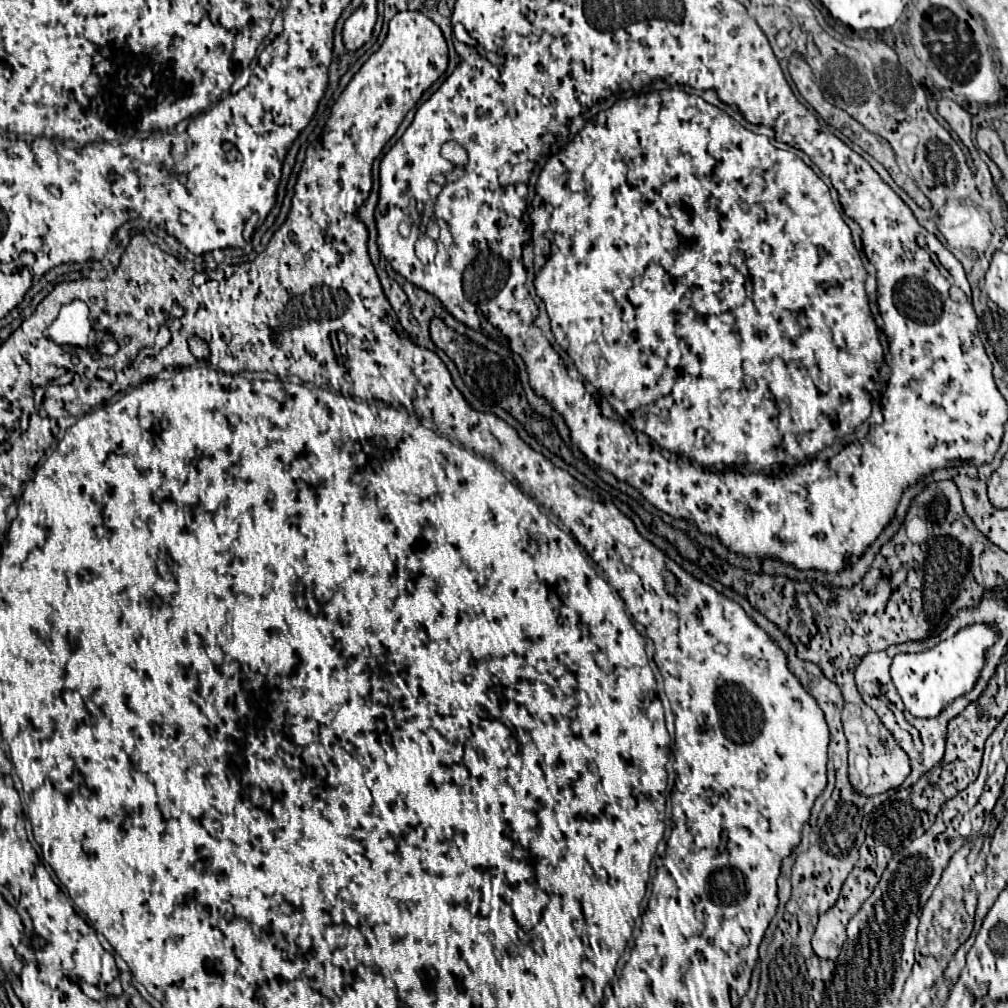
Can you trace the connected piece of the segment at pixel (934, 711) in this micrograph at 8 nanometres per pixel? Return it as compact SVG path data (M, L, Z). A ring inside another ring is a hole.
M979 622L959 628L951 638L941 640L929 650L897 654L891 662L891 678L905 708L917 718L935 718L947 708L947 704L969 694L985 666L987 650L997 644L999 636L997 624Z

